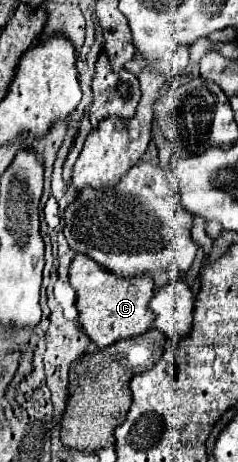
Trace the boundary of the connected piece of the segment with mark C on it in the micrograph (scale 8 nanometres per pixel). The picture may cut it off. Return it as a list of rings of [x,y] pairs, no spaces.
[[[78,254],[70,264],[70,284],[78,296],[76,308],[80,312],[80,326],[98,348],[106,348],[124,338],[140,336],[152,328],[154,312],[148,308],[148,302],[154,296],[152,278],[138,276],[122,280],[118,276],[110,276],[110,272],[102,272],[102,268],[98,268],[98,264],[94,264],[88,256]]]

